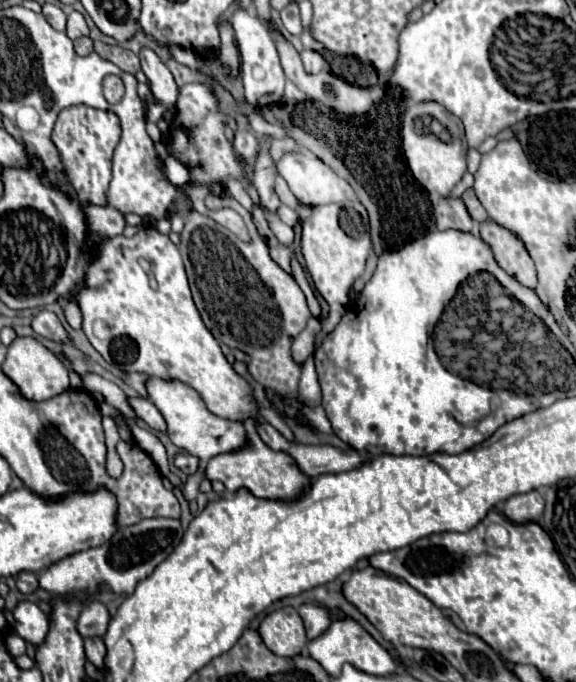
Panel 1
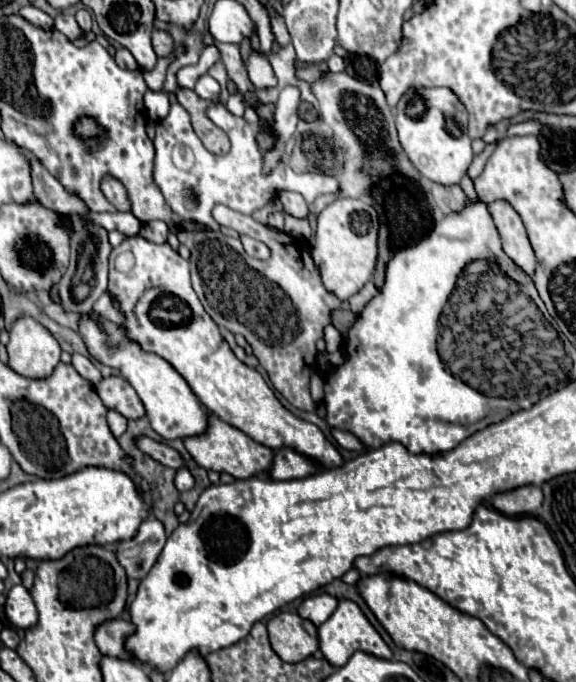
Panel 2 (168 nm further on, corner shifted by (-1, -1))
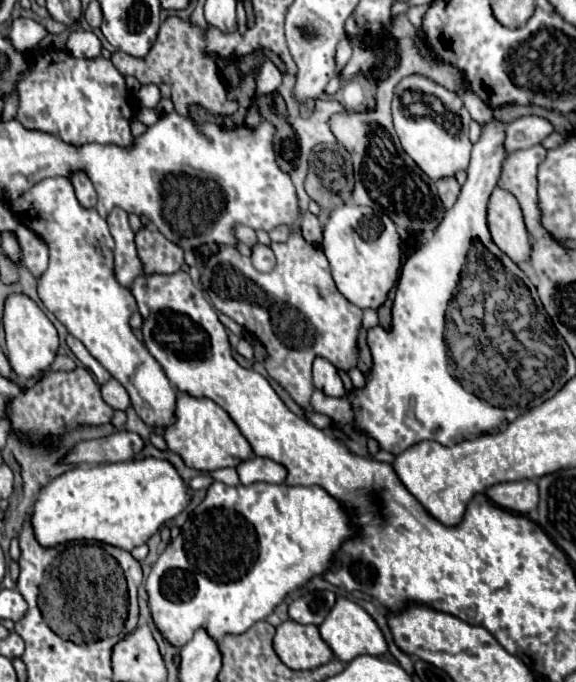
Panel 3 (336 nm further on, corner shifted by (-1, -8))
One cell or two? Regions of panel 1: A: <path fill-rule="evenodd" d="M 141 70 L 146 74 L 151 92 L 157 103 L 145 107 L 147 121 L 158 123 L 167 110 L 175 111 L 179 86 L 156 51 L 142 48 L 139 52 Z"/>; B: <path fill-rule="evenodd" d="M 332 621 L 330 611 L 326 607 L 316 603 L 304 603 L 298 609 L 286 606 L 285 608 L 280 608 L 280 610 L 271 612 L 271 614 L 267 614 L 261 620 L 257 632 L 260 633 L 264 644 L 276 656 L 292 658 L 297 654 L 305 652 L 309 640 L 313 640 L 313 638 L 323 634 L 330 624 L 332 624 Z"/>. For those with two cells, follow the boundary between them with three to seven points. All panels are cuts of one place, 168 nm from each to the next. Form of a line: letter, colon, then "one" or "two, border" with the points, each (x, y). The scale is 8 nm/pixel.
A: one
B: two, border (297, 609), (297, 614), (303, 622), (308, 641)

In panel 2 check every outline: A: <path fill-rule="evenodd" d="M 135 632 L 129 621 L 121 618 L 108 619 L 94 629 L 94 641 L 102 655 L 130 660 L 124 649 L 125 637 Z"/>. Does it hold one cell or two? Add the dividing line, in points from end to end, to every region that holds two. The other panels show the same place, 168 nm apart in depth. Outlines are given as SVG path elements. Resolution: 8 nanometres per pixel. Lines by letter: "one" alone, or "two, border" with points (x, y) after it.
A: one

